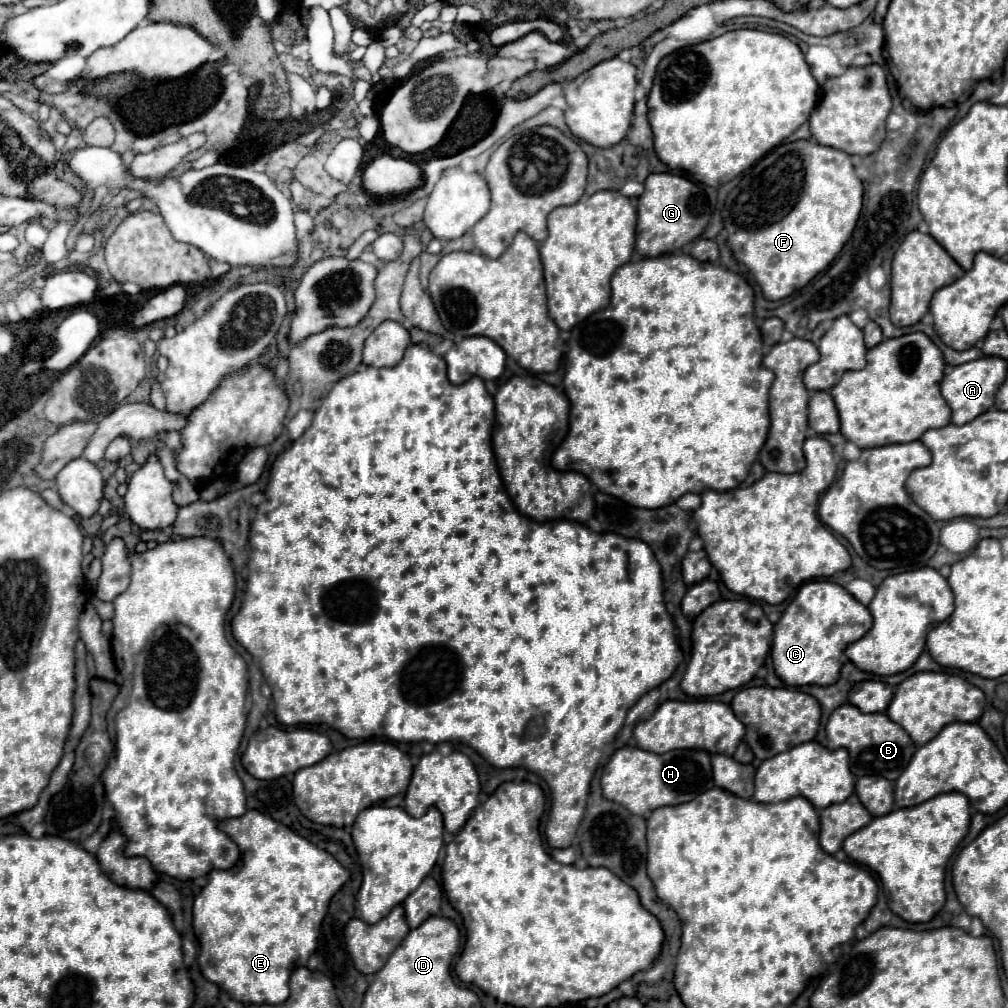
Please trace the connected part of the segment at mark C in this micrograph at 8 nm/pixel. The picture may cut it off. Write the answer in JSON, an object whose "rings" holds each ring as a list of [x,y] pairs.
{"rings":[[[813,580],[805,582],[791,604],[785,608],[783,616],[775,624],[775,636],[773,636],[773,650],[771,658],[775,664],[775,674],[789,686],[805,686],[805,684],[819,684],[819,686],[831,686],[839,680],[841,670],[841,656],[843,650],[853,642],[865,636],[873,624],[871,612],[867,606],[863,606],[857,598],[853,598],[845,588],[841,588],[835,582],[827,580]]]}

